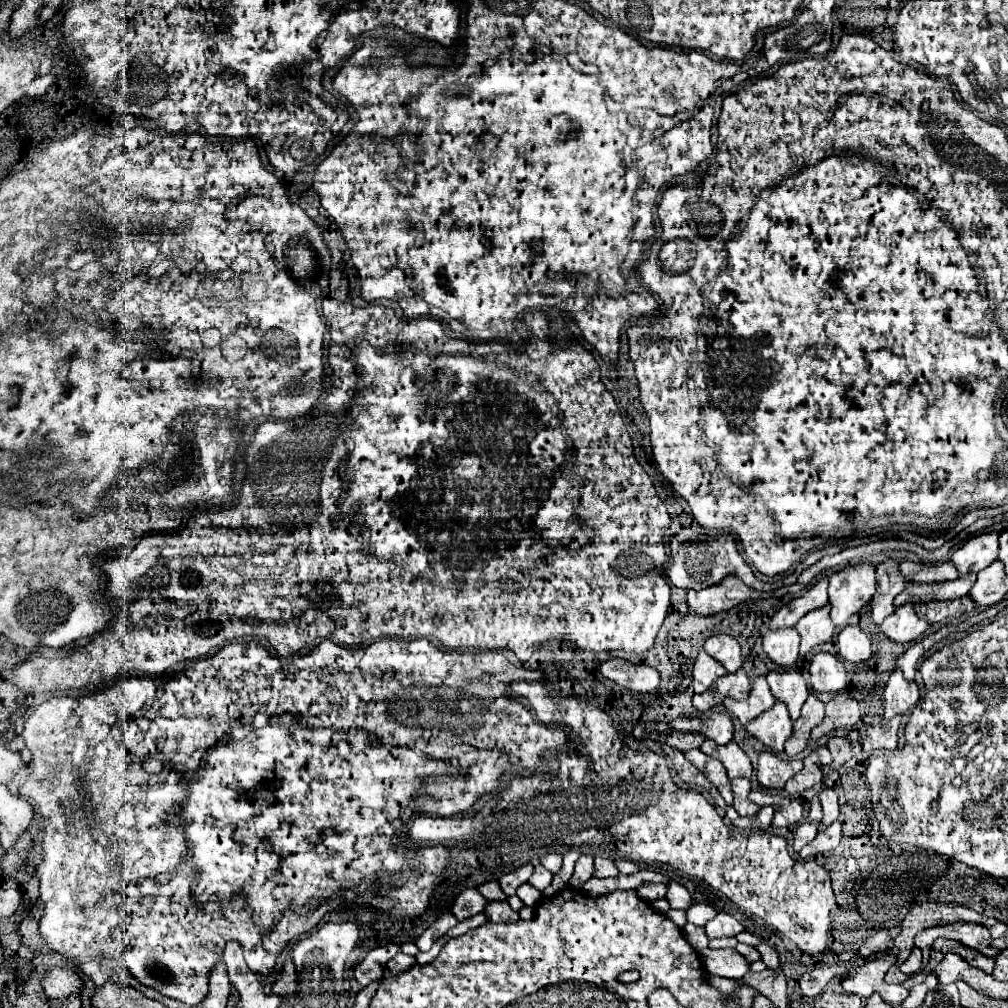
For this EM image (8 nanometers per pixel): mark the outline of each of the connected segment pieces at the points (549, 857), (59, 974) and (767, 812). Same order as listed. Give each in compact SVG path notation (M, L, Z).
M546 854L544 858L540 858L540 864L546 868L546 870L552 870L552 874L560 872L562 868L562 856L560 854Z
M54 966L54 968L50 968L50 972L44 978L42 986L44 986L44 992L50 1000L66 1000L68 996L80 994L84 982L70 968Z
M764 806L764 808L756 814L756 820L758 820L760 830L768 830L768 828L770 828L770 824L772 824L772 814L774 814L774 808L770 808L770 806Z

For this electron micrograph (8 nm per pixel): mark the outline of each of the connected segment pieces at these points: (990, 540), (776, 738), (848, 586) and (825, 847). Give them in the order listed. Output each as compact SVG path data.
M982 534L966 540L958 550L952 554L952 562L958 568L960 576L974 572L978 574L986 566L990 566L998 556L998 534Z
M776 702L768 712L746 726L746 734L760 740L772 752L782 754L786 740L792 736L792 720L782 702Z
M872 564L850 566L830 576L830 618L836 628L844 628L848 618L864 608L876 592Z
M834 822L826 832L820 832L808 846L802 848L800 858L808 860L808 856L812 856L814 852L832 852L842 838L842 830L840 830L840 822Z

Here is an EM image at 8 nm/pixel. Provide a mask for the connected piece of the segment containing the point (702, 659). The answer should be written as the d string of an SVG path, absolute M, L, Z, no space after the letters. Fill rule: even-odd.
M700 652L700 656L694 662L694 672L692 672L692 684L694 684L696 694L706 692L706 688L710 688L714 684L714 680L718 680L724 674L726 674L726 670L722 668L722 664L718 664L706 652Z

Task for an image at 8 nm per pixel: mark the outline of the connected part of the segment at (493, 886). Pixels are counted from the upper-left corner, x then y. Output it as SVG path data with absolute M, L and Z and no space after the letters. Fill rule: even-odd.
M494 880L480 884L480 886L478 886L478 892L480 892L484 898L488 898L490 902L492 902L492 900L508 900L508 896L500 890L500 884L494 882Z

